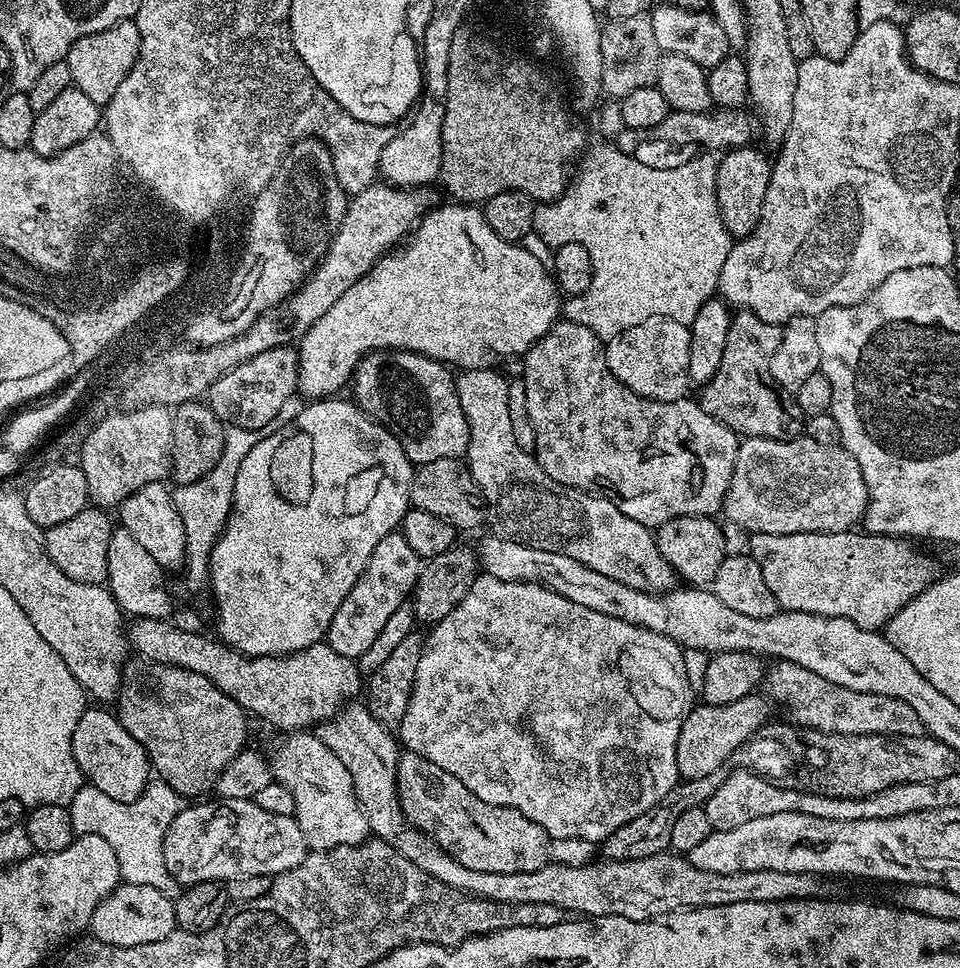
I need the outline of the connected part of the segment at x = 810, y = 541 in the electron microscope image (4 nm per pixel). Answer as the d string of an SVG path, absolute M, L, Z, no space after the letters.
M863 530L815 532L814 534L762 534L747 537L747 555L758 562L762 578L774 594L777 609L785 612L804 611L810 615L837 616L849 619L866 631L883 629L888 621L909 604L922 590L937 579L936 564L928 556L915 552L907 539L896 534L869 534Z

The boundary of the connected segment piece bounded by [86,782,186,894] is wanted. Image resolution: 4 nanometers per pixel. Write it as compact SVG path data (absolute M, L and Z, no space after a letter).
M149 783L143 794L134 802L114 802L114 798L102 794L102 790L89 787L87 831L106 838L118 858L118 870L125 884L137 884L152 892L177 891L178 885L166 870L164 839L177 814L186 806L185 797L180 796L169 784Z

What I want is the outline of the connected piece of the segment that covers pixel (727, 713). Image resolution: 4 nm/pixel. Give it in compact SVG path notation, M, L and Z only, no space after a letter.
M753 694L738 702L730 702L722 706L700 702L693 707L682 722L682 730L678 734L676 762L680 771L680 780L716 776L719 768L727 760L731 761L735 757L737 748L742 748L754 733L769 723L769 701L761 696Z

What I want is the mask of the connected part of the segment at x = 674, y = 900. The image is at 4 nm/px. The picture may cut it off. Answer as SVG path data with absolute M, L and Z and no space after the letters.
M367 707L351 708L319 725L318 735L325 746L342 758L342 766L346 766L350 774L350 782L354 782L354 794L364 812L369 833L375 839L394 846L402 858L410 858L410 862L414 862L418 870L426 870L430 878L438 878L438 882L468 896L503 904L546 902L550 906L563 908L565 913L579 914L584 918L621 916L631 920L653 920L656 916L665 916L667 912L730 906L730 902L810 900L821 895L821 877L811 872L750 870L742 874L714 874L714 870L698 870L698 866L691 864L683 855L671 851L633 860L601 859L580 866L549 862L533 872L518 874L470 870L437 848L434 841L405 819L396 789L396 763L402 755L401 745L389 729L372 717Z

